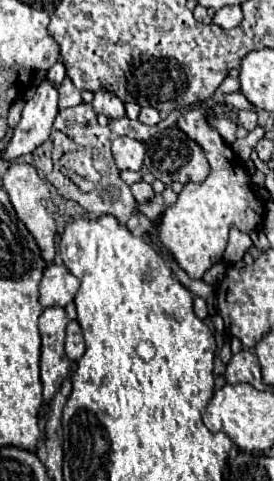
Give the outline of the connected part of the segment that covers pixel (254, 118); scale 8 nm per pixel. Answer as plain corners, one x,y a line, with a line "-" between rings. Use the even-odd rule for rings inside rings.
239,111
239,123
241,123
247,131
253,131
258,124
258,115
255,111

